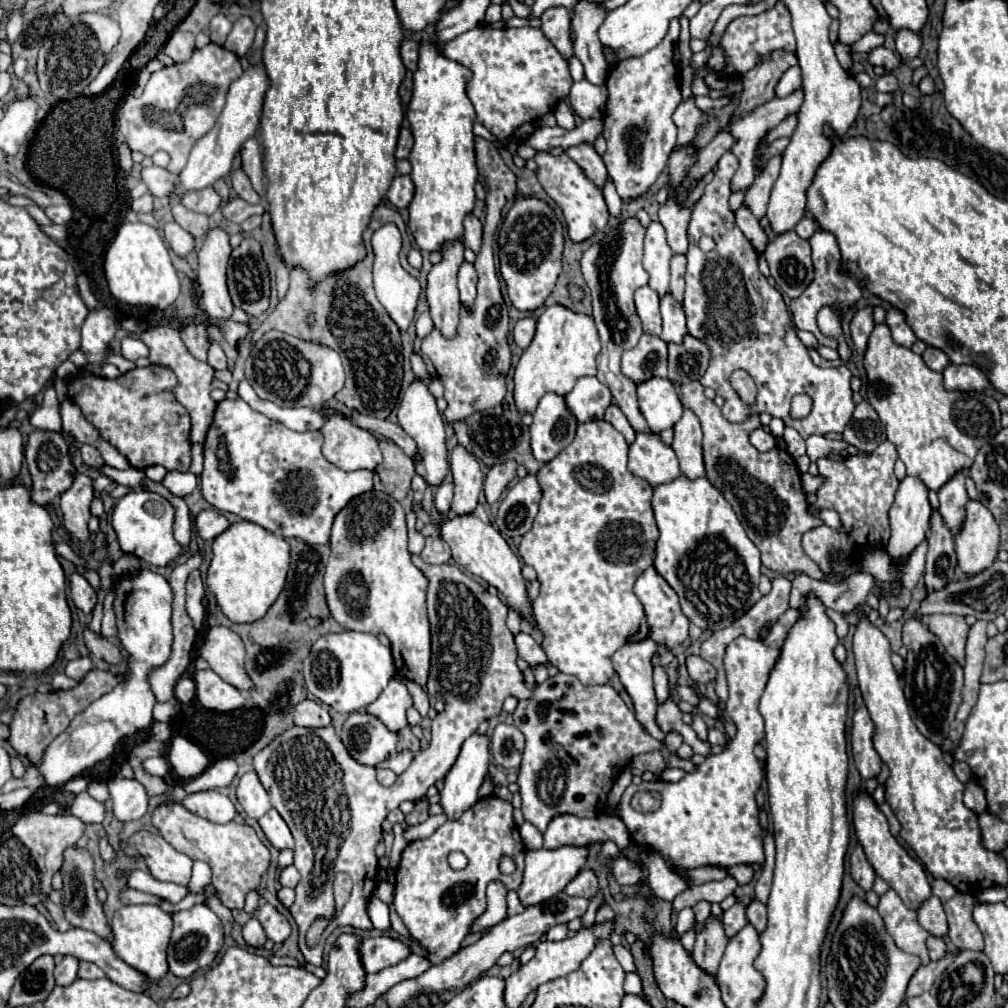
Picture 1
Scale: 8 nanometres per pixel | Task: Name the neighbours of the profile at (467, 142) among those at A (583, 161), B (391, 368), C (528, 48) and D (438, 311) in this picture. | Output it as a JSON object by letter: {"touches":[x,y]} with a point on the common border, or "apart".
{"A":"apart","B":{"touches":[409,233]},"C":{"touches":[466,83]},"D":{"touches":[449,241]}}

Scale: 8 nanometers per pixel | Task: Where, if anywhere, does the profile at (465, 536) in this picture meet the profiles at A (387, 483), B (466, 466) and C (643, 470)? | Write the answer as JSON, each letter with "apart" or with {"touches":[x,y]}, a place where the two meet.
{"A":"apart","B":{"touches":[460,513]},"C":"apart"}

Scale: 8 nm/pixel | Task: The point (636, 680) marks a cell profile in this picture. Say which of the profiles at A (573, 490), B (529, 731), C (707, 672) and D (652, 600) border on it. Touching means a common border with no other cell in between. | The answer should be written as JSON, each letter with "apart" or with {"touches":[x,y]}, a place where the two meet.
{"A":{"touches":[619,648]},"B":{"touches":[646,729]},"C":"apart","D":{"touches":[653,640]}}

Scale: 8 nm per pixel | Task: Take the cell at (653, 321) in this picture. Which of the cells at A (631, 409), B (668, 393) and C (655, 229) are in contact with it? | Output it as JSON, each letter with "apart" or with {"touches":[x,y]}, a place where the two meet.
{"A":{"touches":[635,307]},"B":"apart","C":{"touches":[654,290]}}

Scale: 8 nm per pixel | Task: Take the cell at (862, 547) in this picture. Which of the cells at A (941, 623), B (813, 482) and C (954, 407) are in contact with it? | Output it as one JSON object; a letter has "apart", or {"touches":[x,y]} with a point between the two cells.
{"A":"apart","B":{"touches":[822,483]},"C":{"touches":[894,446]}}

